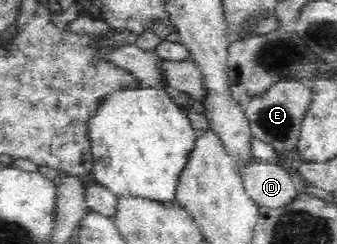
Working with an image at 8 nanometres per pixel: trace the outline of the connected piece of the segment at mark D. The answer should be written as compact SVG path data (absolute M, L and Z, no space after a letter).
M259 159L243 173L243 186L259 208L286 208L300 195L283 164L266 164Z

